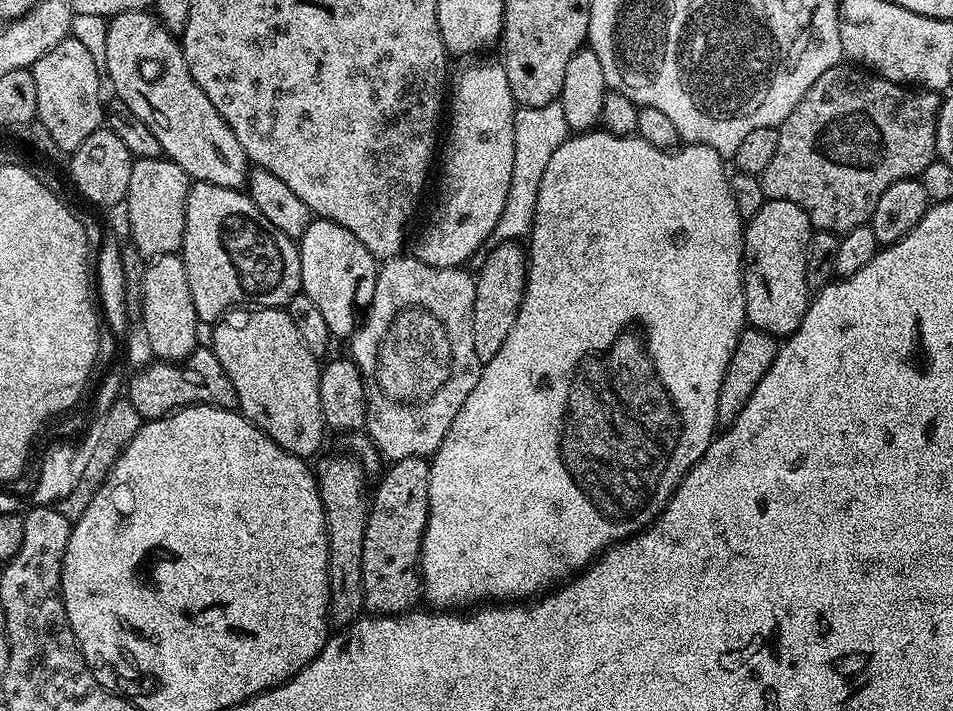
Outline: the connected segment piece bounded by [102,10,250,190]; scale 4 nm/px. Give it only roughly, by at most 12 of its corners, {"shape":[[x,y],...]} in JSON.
{"shape":[[148,10],[107,21],[113,93],[189,181],[243,189],[234,130]]}

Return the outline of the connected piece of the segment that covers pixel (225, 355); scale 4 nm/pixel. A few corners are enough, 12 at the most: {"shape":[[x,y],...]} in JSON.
{"shape":[[287,310],[217,323],[238,411],[282,450],[326,433],[318,358]]}

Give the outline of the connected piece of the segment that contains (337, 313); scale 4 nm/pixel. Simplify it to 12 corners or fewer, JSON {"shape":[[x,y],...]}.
{"shape":[[338,222],[298,237],[300,287],[333,337],[351,337],[378,261]]}

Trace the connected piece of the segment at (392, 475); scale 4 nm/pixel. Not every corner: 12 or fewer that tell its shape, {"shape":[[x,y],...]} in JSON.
{"shape":[[429,461],[389,463],[362,538],[364,607],[422,600]]}

